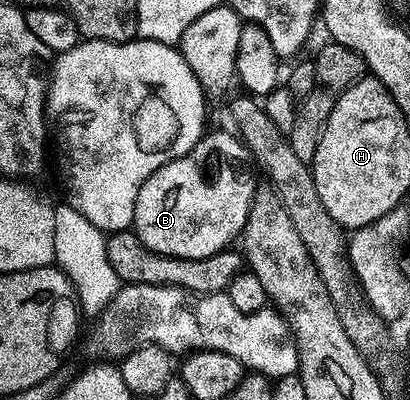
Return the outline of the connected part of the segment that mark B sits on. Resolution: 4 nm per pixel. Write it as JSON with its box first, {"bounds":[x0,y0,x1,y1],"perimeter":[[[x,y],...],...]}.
{"bounds":[132,130,258,259],"perimeter":[[[231,130],[212,131],[199,136],[182,157],[162,165],[138,189],[138,201],[134,205],[132,227],[142,245],[158,254],[171,258],[206,259],[212,254],[225,250],[232,238],[243,232],[250,205],[255,197],[258,184],[252,176],[254,162],[247,145]]]}

